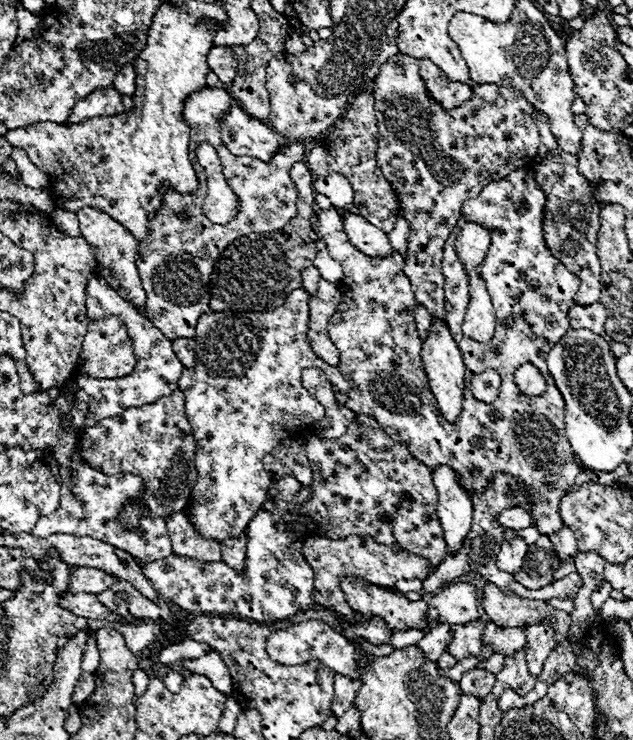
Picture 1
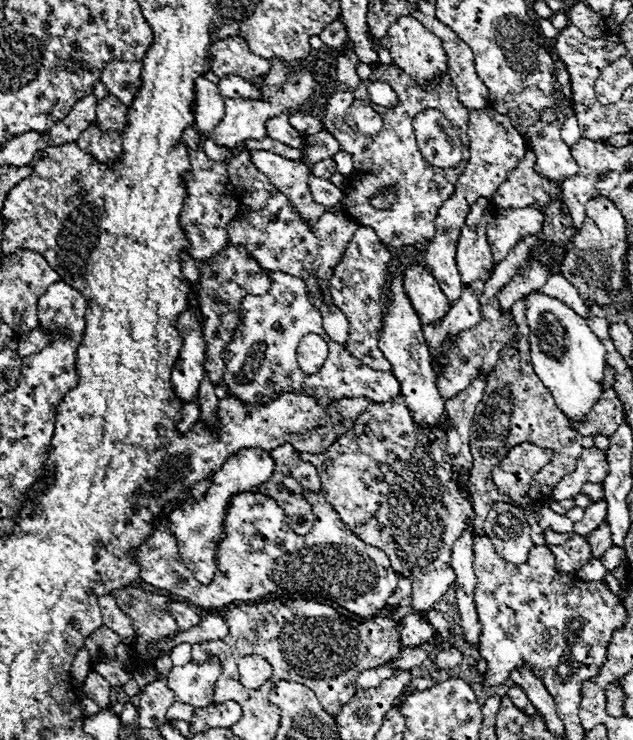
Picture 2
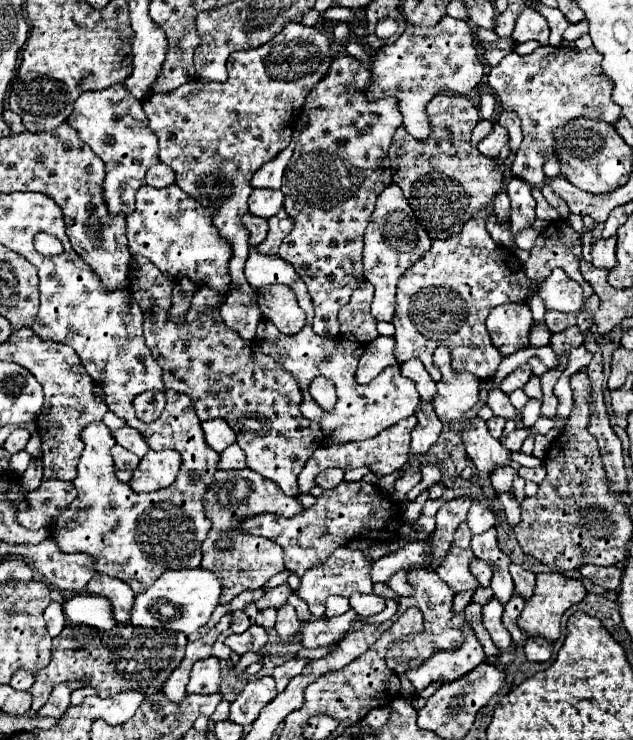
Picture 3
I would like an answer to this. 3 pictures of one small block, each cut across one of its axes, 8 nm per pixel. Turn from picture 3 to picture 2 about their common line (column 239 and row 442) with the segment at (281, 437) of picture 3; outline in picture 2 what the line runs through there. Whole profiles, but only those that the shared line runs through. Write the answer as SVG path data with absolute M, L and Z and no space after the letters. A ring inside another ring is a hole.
M396 396L396 400L392 400L392 404L372 404L370 408L366 408L366 412L362 412L358 416L358 420L354 422L354 426L342 434L336 444L332 444L332 448L328 448L328 452L322 452L322 454L310 454L310 452L300 452L300 460L304 462L310 462L316 470L318 470L318 476L322 480L322 490L324 490L324 496L326 496L326 502L338 512L340 520L346 524L346 528L352 528L352 532L364 540L366 544L370 546L376 546L380 550L384 550L392 562L392 568L396 568L396 572L400 572L402 576L406 576L410 582L412 582L412 608L414 612L426 616L426 612L432 608L434 602L438 602L442 598L442 594L448 590L450 584L454 584L456 580L456 574L450 566L450 556L452 556L452 546L454 542L460 538L460 534L464 532L466 528L466 520L472 520L474 518L474 512L472 512L472 500L466 498L456 482L452 480L452 464L448 460L448 452L446 452L446 426L442 426L440 430L422 430L412 418L410 418L410 410L406 408L406 402L404 402L404 396Z

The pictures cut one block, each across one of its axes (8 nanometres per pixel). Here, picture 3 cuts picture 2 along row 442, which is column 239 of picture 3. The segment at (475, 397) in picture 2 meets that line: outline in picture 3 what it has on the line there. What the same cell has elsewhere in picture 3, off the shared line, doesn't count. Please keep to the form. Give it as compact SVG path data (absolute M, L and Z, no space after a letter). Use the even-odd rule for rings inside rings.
M232 444L226 452L220 454L218 470L236 470L236 468L246 468L246 456L238 444Z

